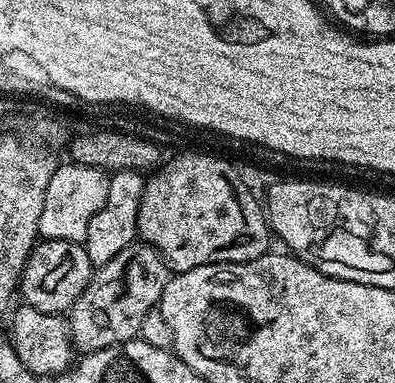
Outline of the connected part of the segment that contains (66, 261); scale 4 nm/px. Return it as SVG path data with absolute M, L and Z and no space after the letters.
M42 240L35 244L33 250L30 251L30 257L26 259L26 265L20 277L20 296L26 299L23 301L27 308L35 308L41 312L66 314L88 286L91 275L92 265L82 244L67 240Z

